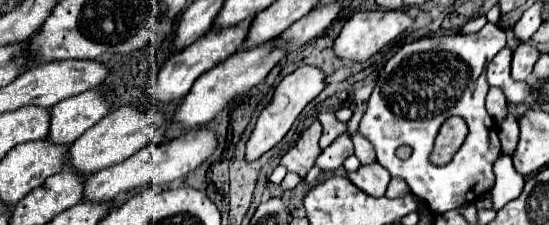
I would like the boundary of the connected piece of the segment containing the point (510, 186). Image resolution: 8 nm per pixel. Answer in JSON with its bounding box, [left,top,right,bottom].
[491,155,525,209]

